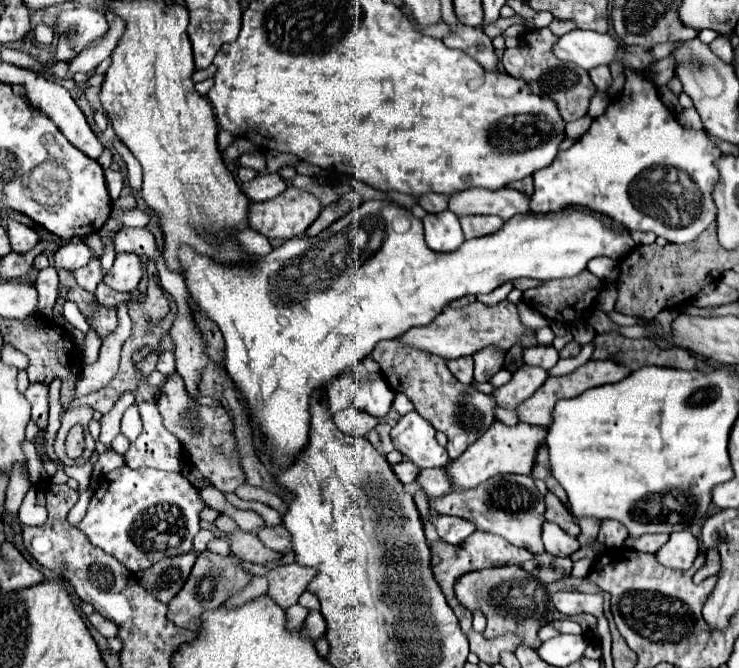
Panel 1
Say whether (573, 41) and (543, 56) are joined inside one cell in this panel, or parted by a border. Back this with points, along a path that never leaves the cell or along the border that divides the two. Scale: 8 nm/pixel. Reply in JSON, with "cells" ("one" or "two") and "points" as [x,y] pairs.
{"cells":"two","points":[[559,37],[558,42],[553,47],[555,55],[560,57],[561,61],[573,62],[584,70],[589,71]]}

